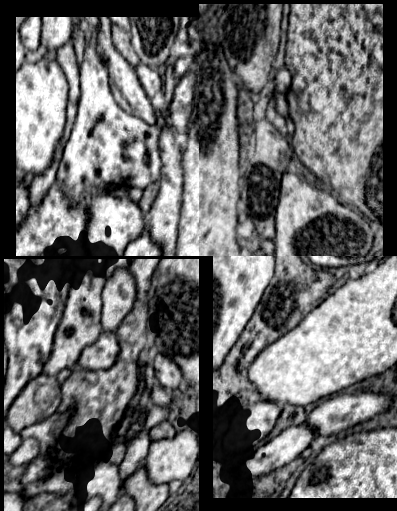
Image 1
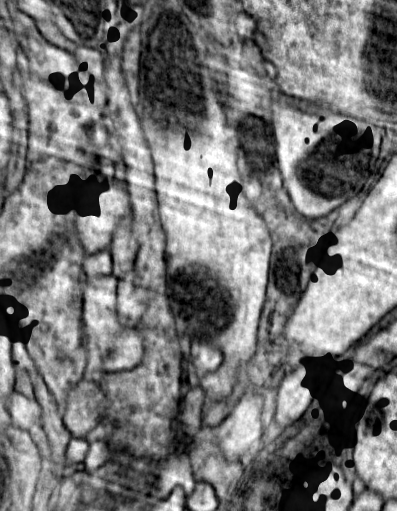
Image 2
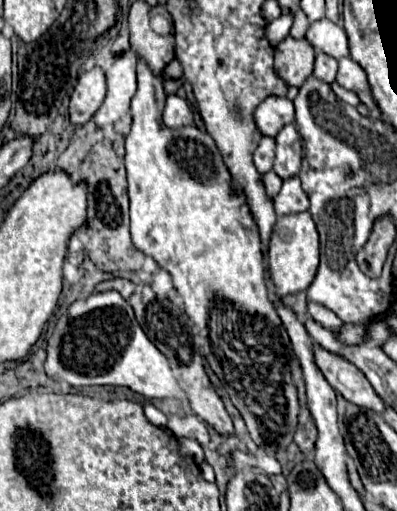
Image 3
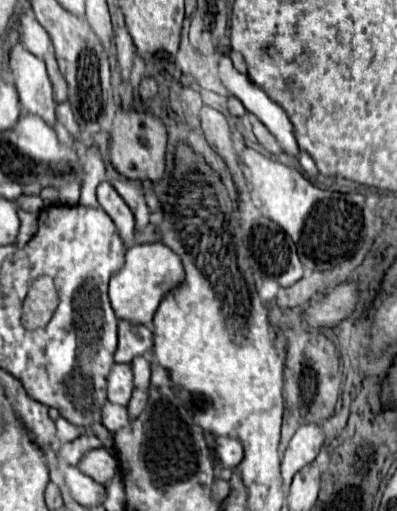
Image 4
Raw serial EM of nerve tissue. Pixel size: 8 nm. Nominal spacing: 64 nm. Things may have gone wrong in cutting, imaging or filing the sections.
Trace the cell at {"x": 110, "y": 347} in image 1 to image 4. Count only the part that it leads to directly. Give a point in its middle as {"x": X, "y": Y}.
{"x": 116, "y": 416}

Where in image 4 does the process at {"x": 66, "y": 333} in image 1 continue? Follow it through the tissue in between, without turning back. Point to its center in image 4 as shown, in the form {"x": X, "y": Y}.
{"x": 119, "y": 385}

